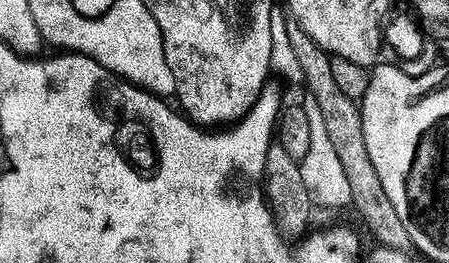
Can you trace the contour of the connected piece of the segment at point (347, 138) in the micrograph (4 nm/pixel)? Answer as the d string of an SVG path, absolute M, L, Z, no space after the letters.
M290 21L287 29L295 56L298 58L300 67L302 67L307 92L316 97L320 105L332 147L340 158L342 167L344 167L344 173L348 178L351 191L353 210L356 209L373 237L380 244L411 246L411 236L408 235L407 229L400 222L399 213L396 211L395 205L388 199L387 192L384 191L380 177L372 165L371 157L368 155L367 145L364 143L361 108L357 102L340 91L336 79L333 78L331 67L333 58L326 50L320 48L297 22Z

